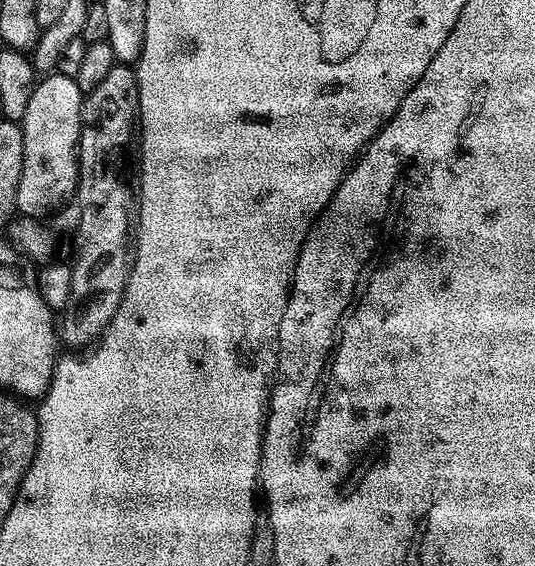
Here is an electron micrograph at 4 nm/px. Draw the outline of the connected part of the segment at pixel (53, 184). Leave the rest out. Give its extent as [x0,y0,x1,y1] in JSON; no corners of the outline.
[16,71,84,218]

